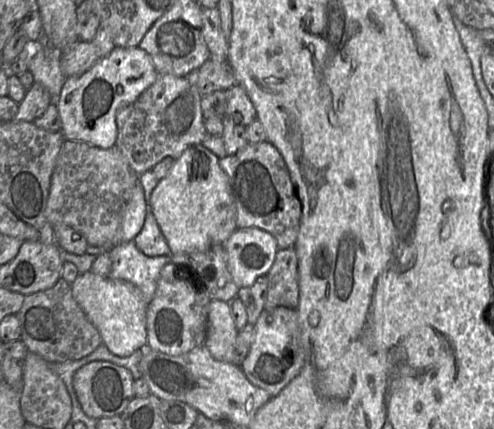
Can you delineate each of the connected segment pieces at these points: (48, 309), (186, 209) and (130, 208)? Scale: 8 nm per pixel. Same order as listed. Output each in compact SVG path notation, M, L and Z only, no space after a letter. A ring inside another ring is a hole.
M59 279L50 289L25 295L21 309L15 315L20 324L20 340L25 344L29 352L39 355L48 363L81 359L102 344L98 330L75 301L72 295L71 283L64 279Z
M191 145L175 160L169 173L154 189L151 196L151 211L169 244L171 254L205 251L214 245L223 245L237 229L236 204L230 181L219 161L220 158L203 145Z
M138 183L125 206L117 244L133 240L140 233L147 212L148 207L144 195L144 189L142 185Z

